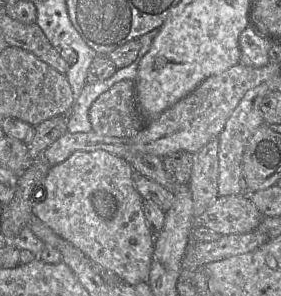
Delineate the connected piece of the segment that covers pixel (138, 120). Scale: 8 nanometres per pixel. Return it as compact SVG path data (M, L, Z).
M122 80L102 93L89 109L92 131L101 136L132 138L146 126L136 97L135 81Z

